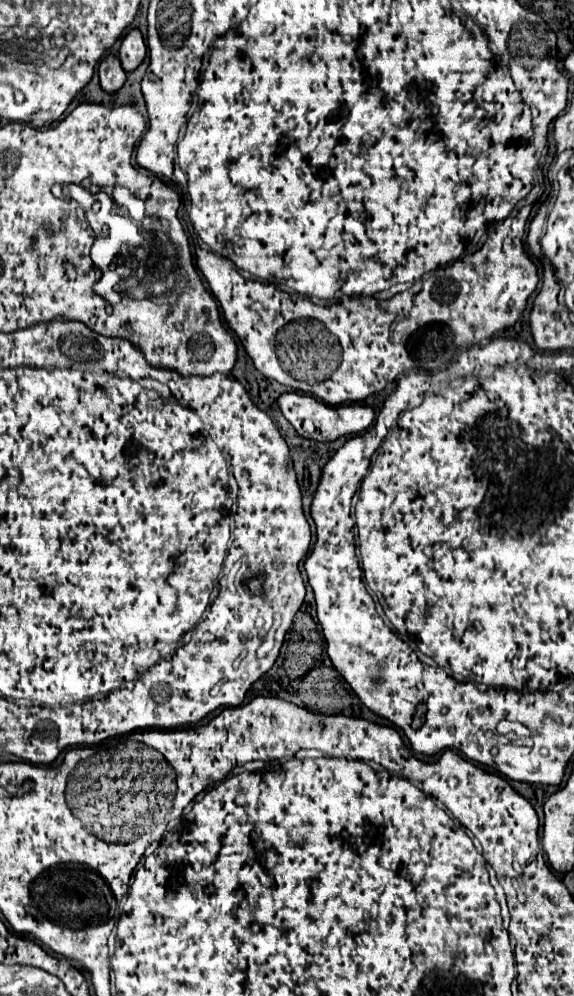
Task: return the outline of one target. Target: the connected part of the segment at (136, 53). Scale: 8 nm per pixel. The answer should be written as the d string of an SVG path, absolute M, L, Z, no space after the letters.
M132 28L124 40L122 40L122 46L120 46L120 52L118 52L120 60L122 60L122 66L126 72L134 70L146 56L146 44L144 44L144 38L142 38L142 32L138 28Z

